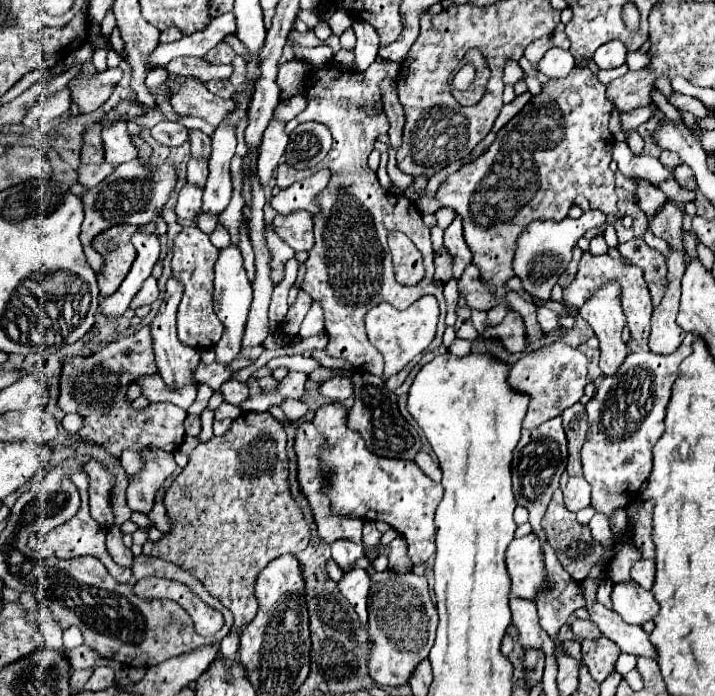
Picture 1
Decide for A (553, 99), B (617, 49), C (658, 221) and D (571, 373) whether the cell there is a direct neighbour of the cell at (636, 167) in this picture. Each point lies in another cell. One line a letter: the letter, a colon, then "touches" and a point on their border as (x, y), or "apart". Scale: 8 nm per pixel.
A: touches (611, 149)
B: apart
C: apart
D: apart

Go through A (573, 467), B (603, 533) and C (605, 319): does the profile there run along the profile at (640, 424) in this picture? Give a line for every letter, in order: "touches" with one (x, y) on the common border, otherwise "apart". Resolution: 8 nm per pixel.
A: touches (584, 440)
B: touches (604, 514)
C: touches (618, 368)

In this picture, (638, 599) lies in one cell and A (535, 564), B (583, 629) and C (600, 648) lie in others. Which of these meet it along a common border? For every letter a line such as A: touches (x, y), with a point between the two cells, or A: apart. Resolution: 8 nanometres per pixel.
A: apart
B: apart
C: apart

